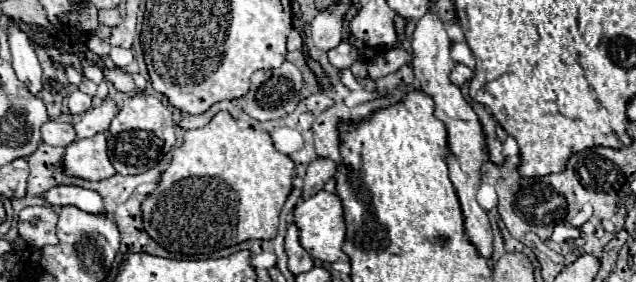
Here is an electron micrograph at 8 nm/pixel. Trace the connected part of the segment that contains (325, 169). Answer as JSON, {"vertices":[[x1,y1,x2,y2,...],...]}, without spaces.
{"vertices":[[318,158,316,162,312,162,306,170,306,176,304,176,302,200,318,194,334,174,336,174,336,162,328,160,328,158]]}

